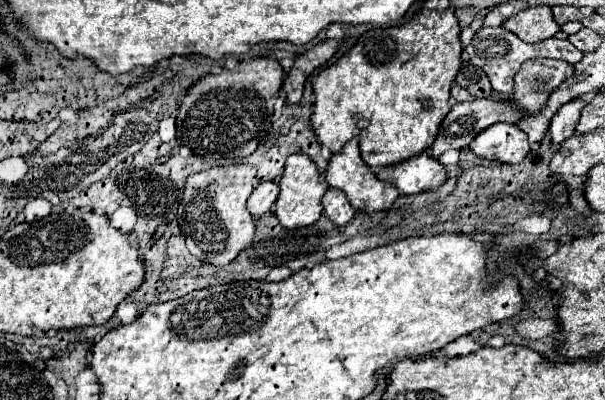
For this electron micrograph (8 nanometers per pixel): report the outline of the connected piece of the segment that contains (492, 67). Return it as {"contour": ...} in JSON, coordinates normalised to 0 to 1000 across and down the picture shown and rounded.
{"contour":[[[823,65],[823,70],[793,70],[767,125],[777,140],[777,155],[803,180],[803,190],[813,205],[813,220],[820,230],[830,230],[830,235],[846,235],[850,230],[850,190],[860,175],[860,160],[869,155],[873,145],[929,145],[929,150],[936,150],[942,160],[952,160],[965,140],[939,100],[906,95],[906,100],[896,100],[896,105],[886,105],[886,110],[869,110],[853,85],[840,80],[830,65]]]}

